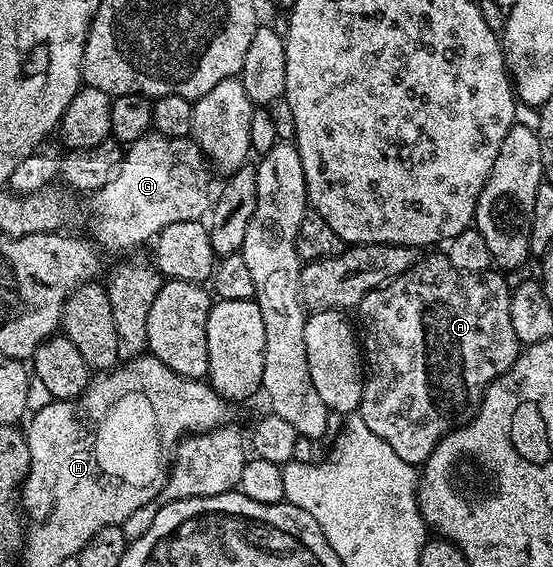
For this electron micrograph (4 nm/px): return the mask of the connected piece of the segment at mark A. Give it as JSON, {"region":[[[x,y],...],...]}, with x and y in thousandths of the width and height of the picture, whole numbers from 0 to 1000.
{"region":[[[778,444],[772,451],[758,453],[756,462],[741,474],[736,483],[725,483],[711,490],[698,503],[665,515],[658,529],[644,541],[644,556],[655,566],[655,582],[651,575],[651,610],[658,619],[658,672],[655,675],[655,704],[646,720],[646,728],[655,732],[658,748],[694,776],[694,783],[703,783],[709,797],[723,804],[740,822],[756,825],[774,811],[774,804],[788,790],[788,783],[805,765],[843,750],[859,734],[872,711],[872,700],[879,697],[879,686],[926,642],[937,633],[940,623],[940,605],[933,593],[933,584],[926,578],[926,550],[922,549],[922,515],[924,499],[915,499],[917,485],[888,473],[868,480],[866,483],[848,483],[832,480],[832,473],[817,473],[817,466],[807,457],[805,446]]]}

